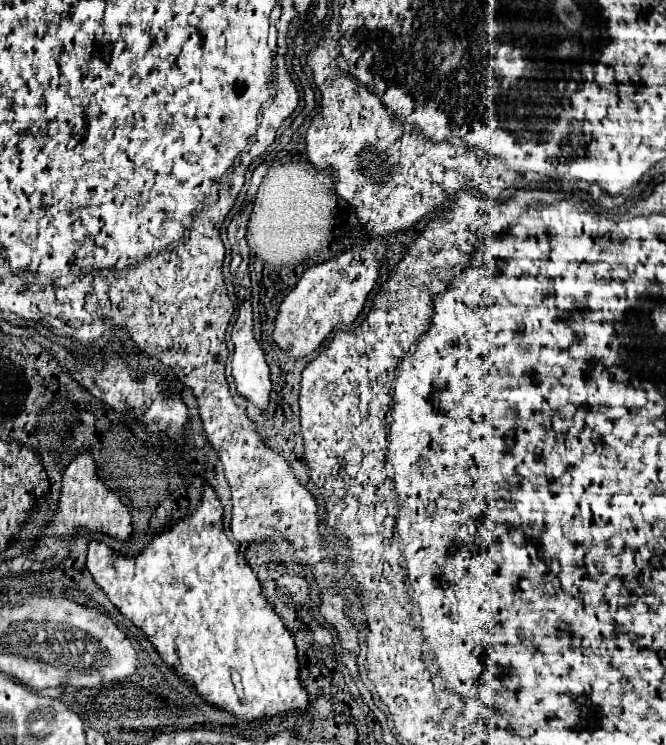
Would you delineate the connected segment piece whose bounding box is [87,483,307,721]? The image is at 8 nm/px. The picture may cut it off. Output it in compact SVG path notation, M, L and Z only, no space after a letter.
M209 483L203 485L201 501L193 513L181 517L175 525L163 529L163 533L155 533L147 547L133 557L91 539L87 543L87 569L107 593L109 601L153 641L163 661L173 667L179 677L191 681L207 703L237 715L241 721L307 707L307 693L299 683L293 633L265 599L263 587L239 545L233 545L225 535L223 507Z

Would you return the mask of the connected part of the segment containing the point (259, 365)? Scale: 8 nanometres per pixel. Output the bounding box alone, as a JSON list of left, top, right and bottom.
[231,313,271,409]

